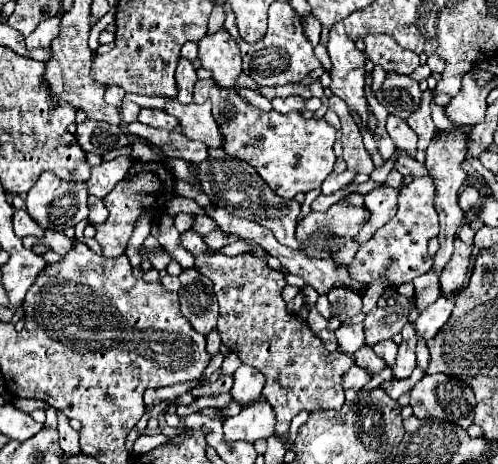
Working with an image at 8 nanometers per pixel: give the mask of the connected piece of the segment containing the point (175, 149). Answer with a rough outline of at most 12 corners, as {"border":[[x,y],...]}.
{"border":[[136,121],[130,133],[147,139],[171,159],[199,163],[207,145],[179,131]]}

